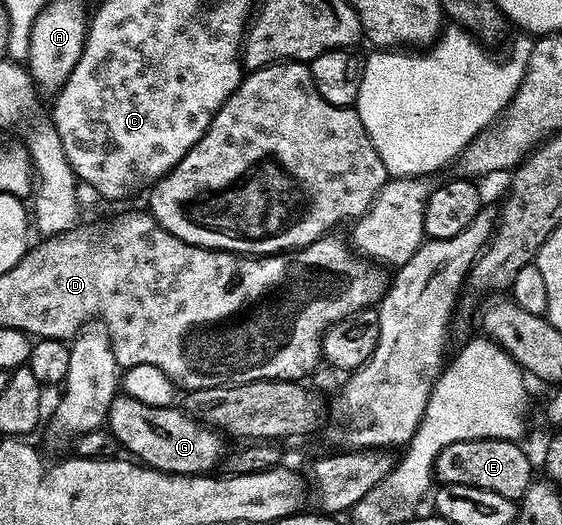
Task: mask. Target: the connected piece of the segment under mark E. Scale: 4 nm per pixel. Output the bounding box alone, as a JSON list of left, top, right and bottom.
[435,440,534,501]

